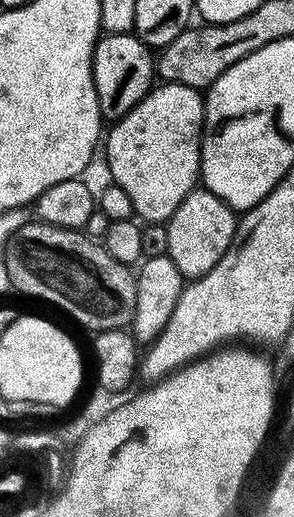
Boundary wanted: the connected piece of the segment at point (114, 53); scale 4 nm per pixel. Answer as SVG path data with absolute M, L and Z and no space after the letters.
M108 34L96 46L92 73L100 103L100 115L105 121L126 118L152 93L156 80L156 60L153 49L147 48L135 34Z

